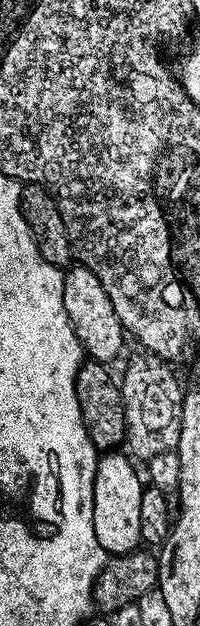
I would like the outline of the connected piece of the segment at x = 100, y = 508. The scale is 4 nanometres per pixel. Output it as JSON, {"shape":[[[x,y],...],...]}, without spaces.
{"shape":[[[112,450],[99,456],[99,465],[95,471],[95,481],[93,482],[93,530],[97,534],[97,542],[108,554],[133,552],[141,544],[139,539],[141,534],[141,494],[145,484],[141,476],[141,481],[139,481],[134,466],[136,467],[119,450]]]}

